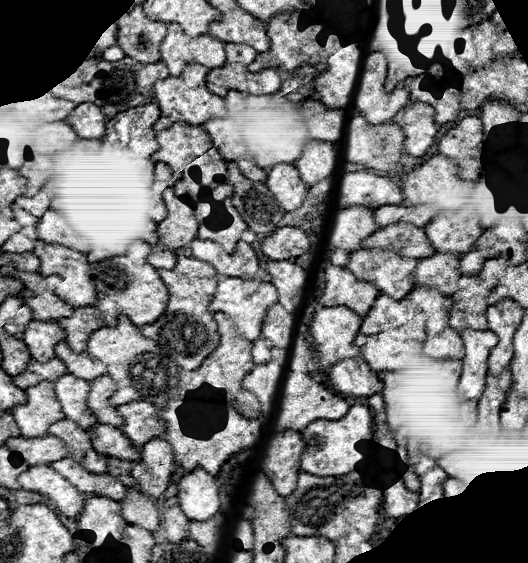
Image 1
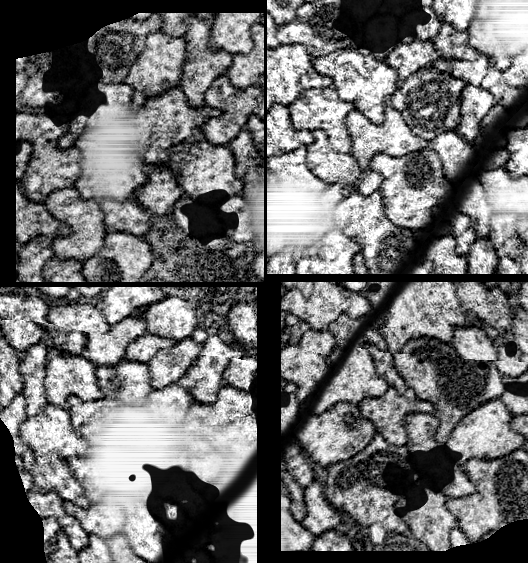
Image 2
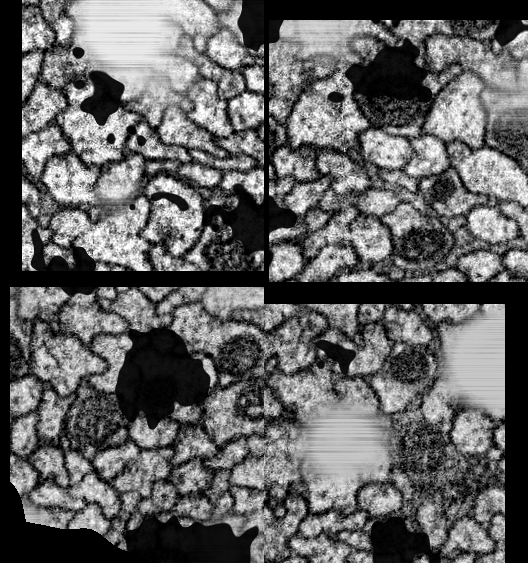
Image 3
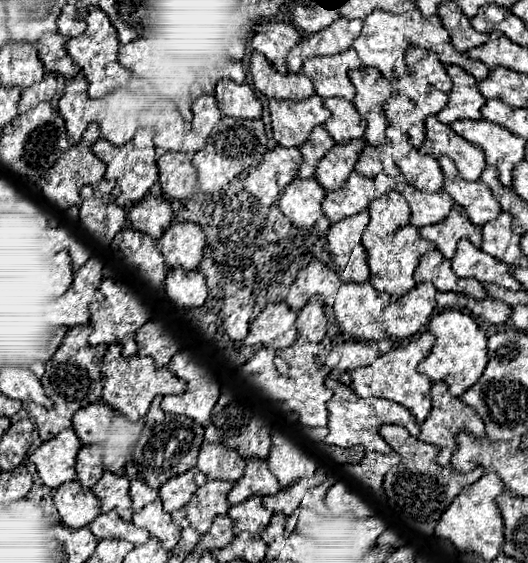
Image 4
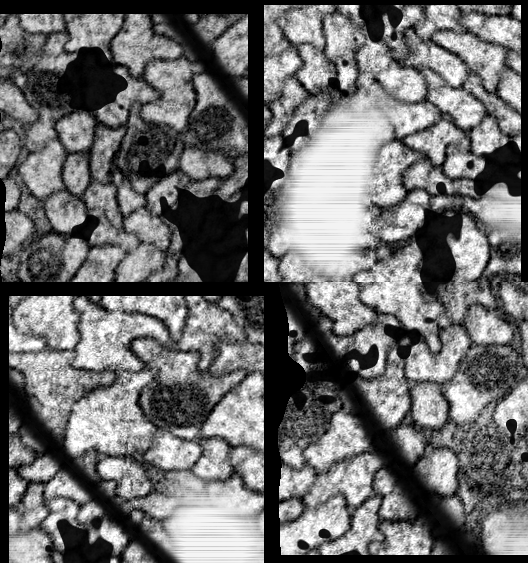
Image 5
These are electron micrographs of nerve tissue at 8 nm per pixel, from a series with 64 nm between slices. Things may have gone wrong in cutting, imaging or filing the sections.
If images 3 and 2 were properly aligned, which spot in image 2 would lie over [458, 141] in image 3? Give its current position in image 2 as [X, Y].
[516, 424]

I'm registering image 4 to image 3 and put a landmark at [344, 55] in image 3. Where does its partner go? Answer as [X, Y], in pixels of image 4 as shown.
[374, 441]

